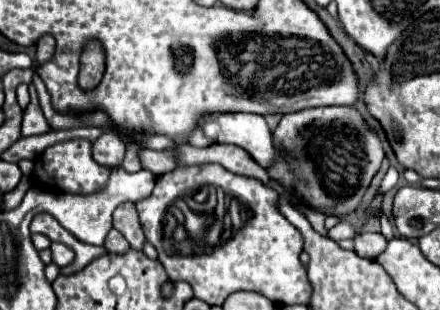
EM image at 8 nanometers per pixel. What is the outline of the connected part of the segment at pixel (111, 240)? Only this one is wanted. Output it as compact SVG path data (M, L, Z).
M111 229L109 235L105 237L103 247L105 247L109 253L125 253L125 251L129 249L129 243L125 241L125 237L123 237L117 229Z

